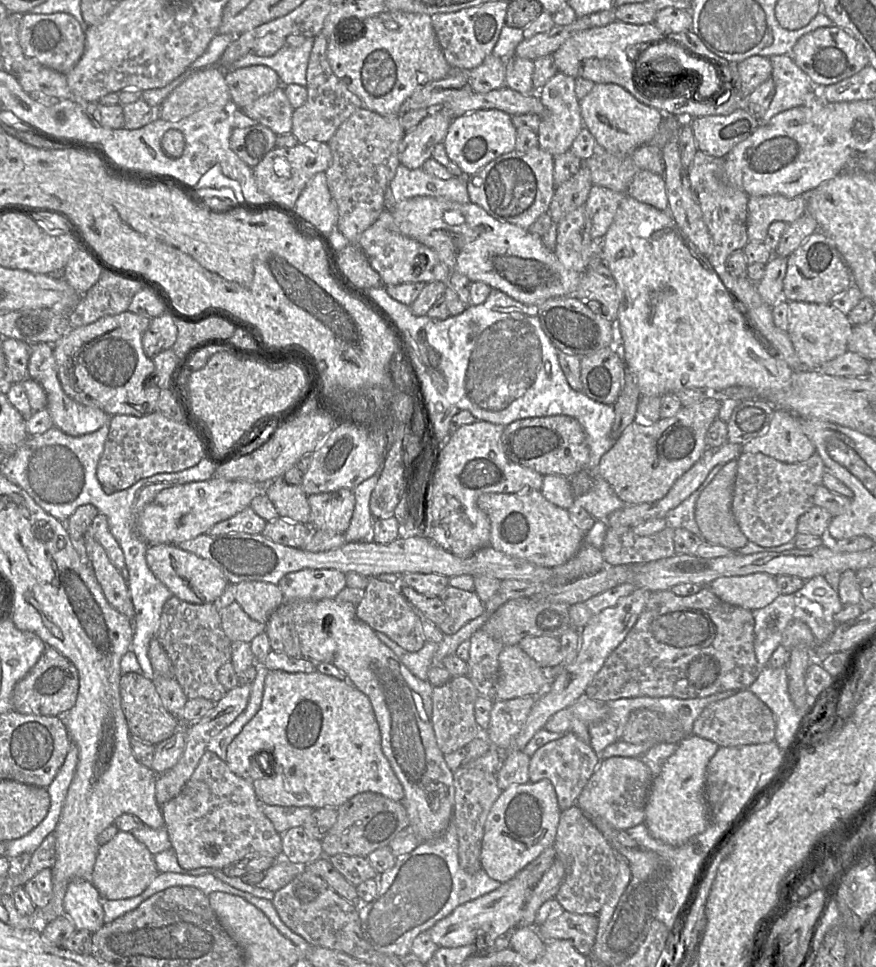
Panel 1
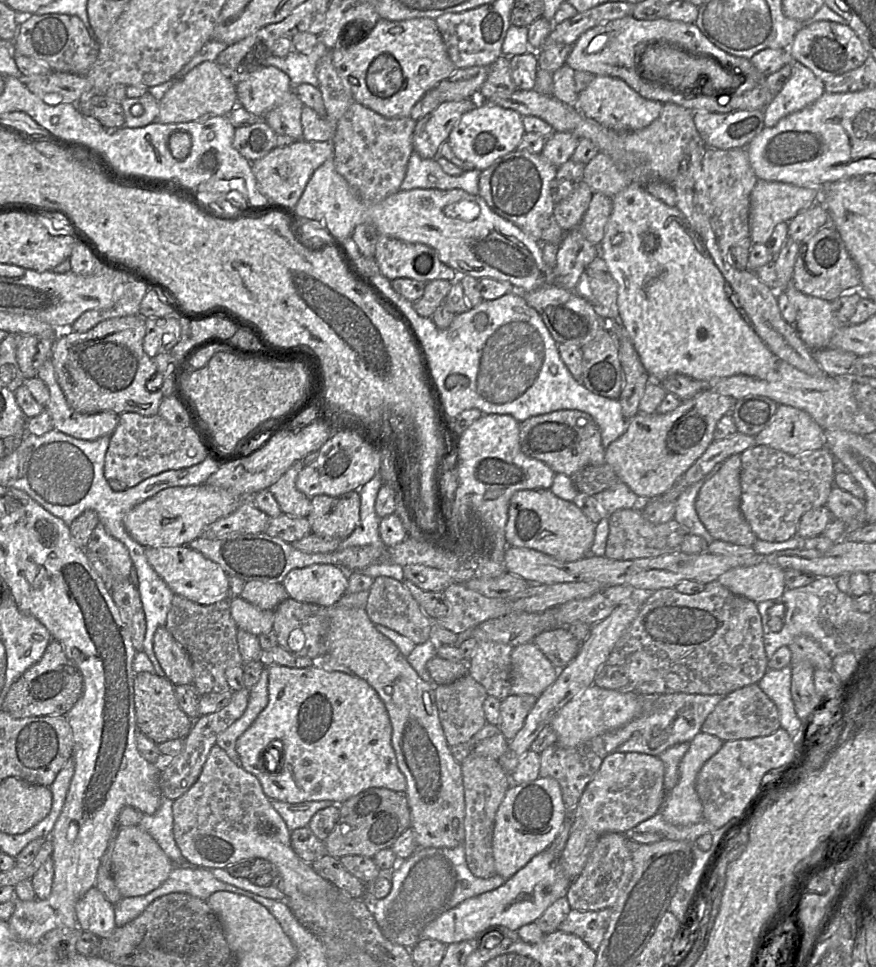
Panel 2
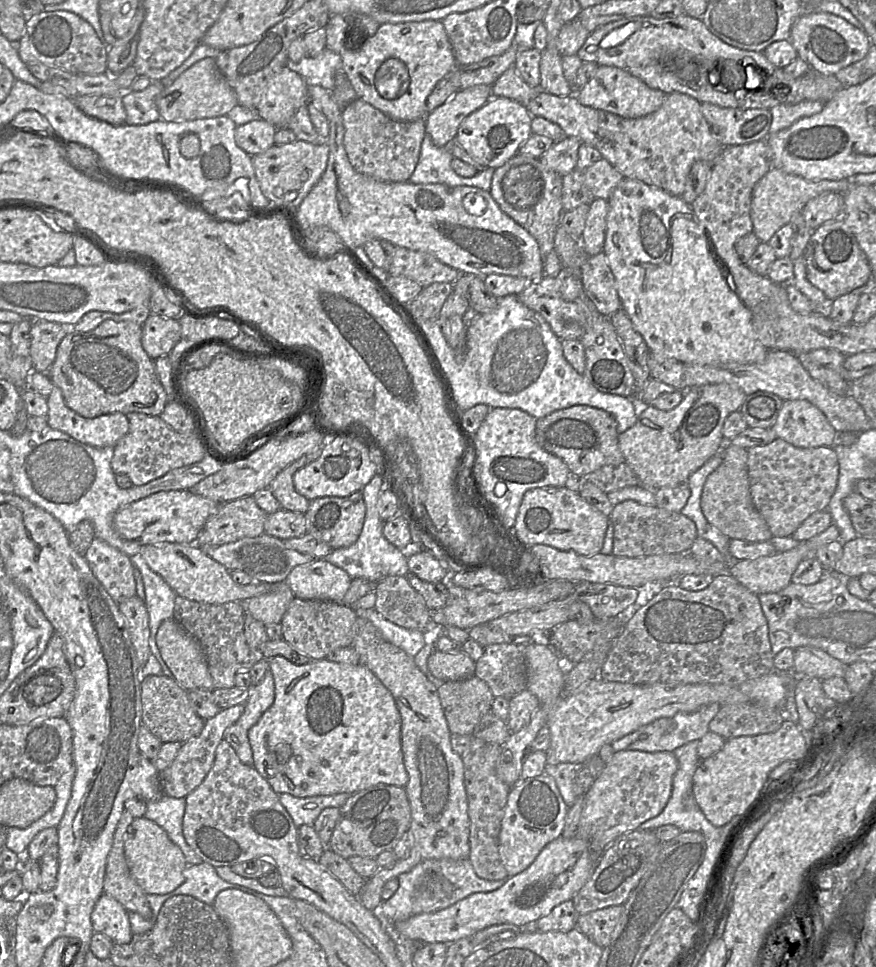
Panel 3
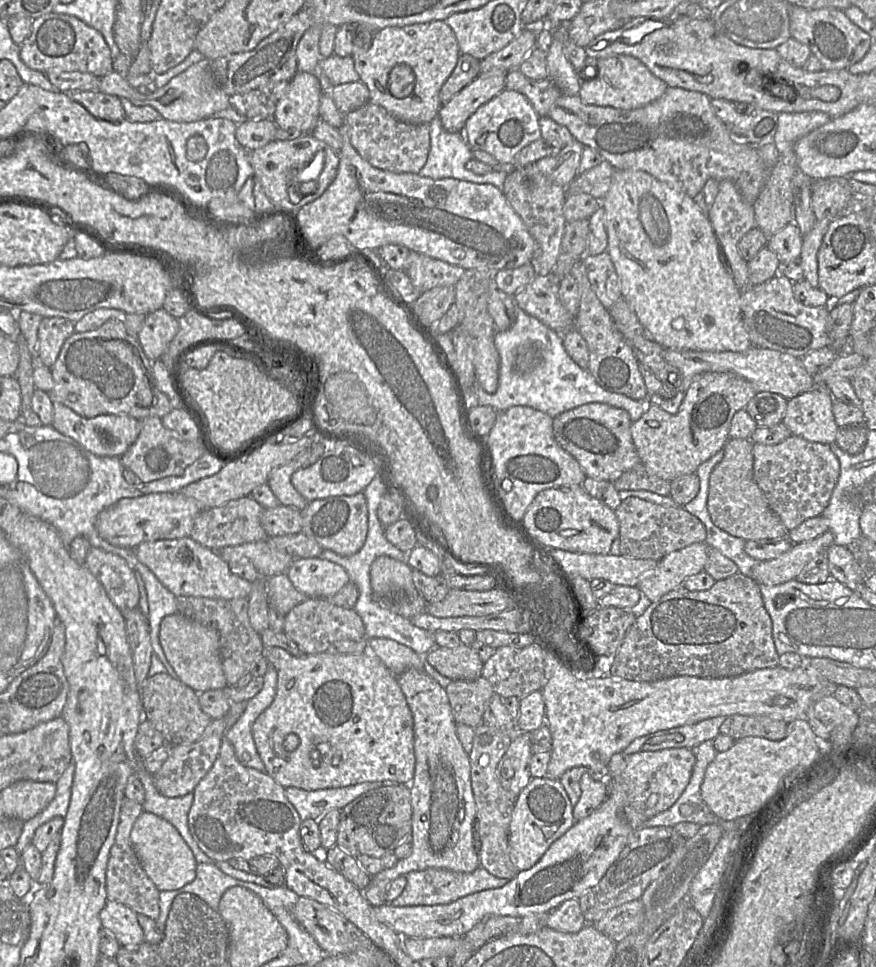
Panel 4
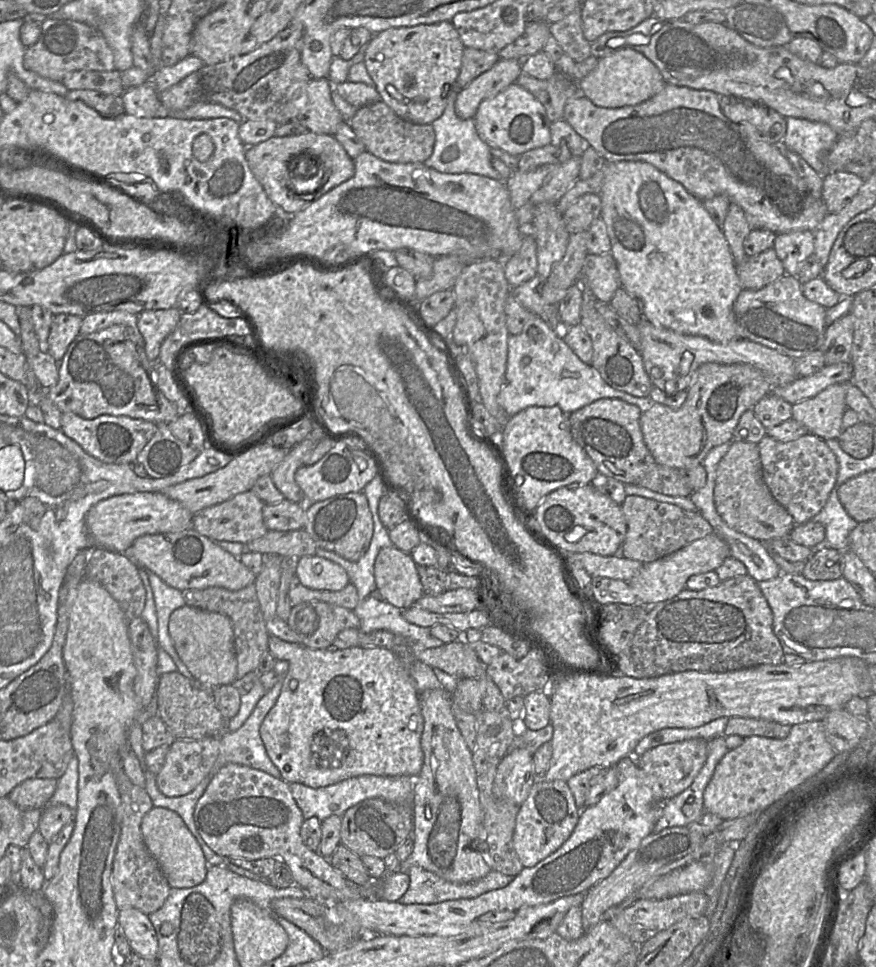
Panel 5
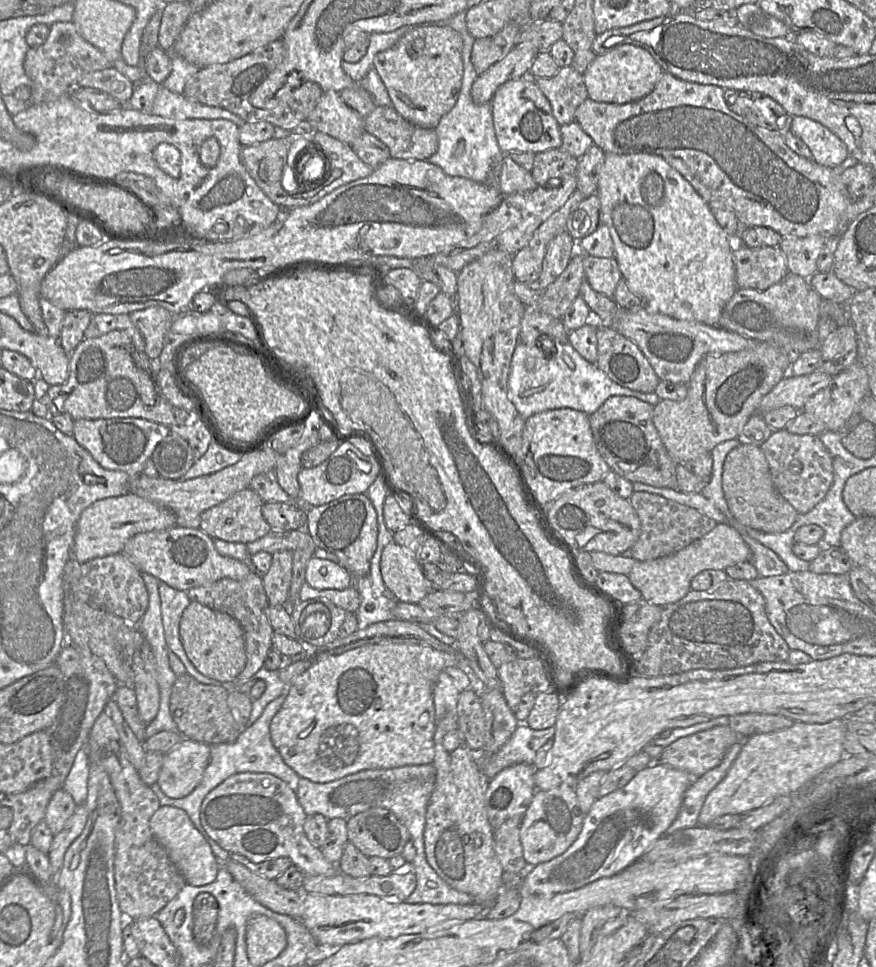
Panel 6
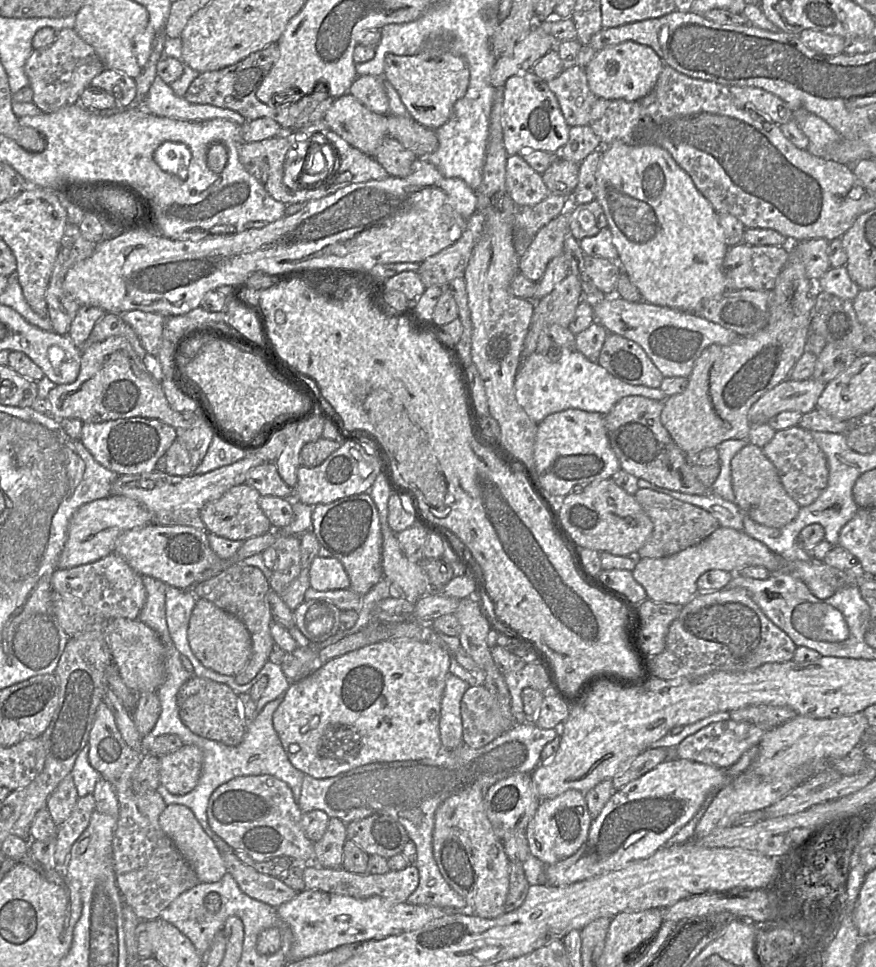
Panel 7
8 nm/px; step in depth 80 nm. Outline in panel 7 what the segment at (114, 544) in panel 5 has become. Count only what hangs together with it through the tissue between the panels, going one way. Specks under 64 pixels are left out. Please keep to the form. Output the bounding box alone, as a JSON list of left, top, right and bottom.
[57,496,151,568]

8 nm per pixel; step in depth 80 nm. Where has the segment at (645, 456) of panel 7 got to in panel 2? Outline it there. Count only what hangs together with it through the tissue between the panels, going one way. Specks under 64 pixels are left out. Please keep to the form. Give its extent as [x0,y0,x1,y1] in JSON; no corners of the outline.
[519,409,605,477]

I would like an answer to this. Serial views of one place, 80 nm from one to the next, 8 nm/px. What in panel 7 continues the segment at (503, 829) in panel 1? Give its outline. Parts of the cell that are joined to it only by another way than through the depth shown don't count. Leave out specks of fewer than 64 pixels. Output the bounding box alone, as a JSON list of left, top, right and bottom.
[525,790,591,865]

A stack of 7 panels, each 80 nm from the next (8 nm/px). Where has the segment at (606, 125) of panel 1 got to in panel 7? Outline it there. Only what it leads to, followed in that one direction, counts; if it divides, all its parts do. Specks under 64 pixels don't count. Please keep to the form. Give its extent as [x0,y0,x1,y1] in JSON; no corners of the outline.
[584,41,663,101]

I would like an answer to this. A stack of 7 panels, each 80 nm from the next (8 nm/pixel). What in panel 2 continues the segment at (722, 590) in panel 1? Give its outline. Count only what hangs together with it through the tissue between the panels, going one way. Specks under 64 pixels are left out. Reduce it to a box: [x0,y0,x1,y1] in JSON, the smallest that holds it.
[717,562,786,604]

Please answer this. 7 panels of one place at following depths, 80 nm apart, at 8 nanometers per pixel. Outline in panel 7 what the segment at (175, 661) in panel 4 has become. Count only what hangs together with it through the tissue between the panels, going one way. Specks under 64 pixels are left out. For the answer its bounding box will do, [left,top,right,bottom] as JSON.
[187,598,251,676]

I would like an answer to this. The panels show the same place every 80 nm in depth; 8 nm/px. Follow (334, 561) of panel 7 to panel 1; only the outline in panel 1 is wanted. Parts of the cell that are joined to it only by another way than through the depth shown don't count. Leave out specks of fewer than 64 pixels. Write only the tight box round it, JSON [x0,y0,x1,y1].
[279,569,346,601]

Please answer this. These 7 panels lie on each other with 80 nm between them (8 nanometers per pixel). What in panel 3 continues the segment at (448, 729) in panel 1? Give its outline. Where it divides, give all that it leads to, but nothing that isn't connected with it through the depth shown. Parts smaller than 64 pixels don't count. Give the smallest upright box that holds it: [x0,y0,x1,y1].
[438,676,495,736]

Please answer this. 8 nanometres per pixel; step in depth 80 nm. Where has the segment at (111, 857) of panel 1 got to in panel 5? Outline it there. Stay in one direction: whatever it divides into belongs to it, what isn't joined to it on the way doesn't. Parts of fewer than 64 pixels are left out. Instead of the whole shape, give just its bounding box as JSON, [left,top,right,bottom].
[141,807,210,888]

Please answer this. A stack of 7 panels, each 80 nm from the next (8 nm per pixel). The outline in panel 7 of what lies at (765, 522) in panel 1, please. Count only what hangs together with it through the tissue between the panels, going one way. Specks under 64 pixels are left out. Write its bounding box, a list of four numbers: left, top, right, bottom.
[762,426,828,507]

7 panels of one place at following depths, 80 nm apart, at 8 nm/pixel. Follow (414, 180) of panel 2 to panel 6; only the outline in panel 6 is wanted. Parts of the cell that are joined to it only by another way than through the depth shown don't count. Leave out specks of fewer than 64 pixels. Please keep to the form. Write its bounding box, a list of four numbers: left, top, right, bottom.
[426,12,506,186]

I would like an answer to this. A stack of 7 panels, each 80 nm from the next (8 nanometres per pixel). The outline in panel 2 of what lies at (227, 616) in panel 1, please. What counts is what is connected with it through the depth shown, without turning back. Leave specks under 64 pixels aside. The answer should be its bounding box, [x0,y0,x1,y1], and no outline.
[230,597,274,636]

